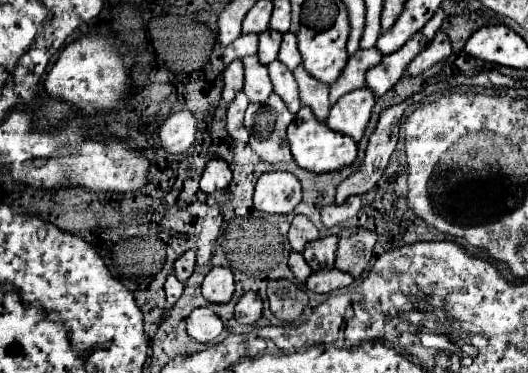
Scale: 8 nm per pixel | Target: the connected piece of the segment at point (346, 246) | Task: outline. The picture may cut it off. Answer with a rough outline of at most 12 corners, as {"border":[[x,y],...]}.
{"border":[[363,227],[339,233],[335,267],[361,277],[377,235]]}

